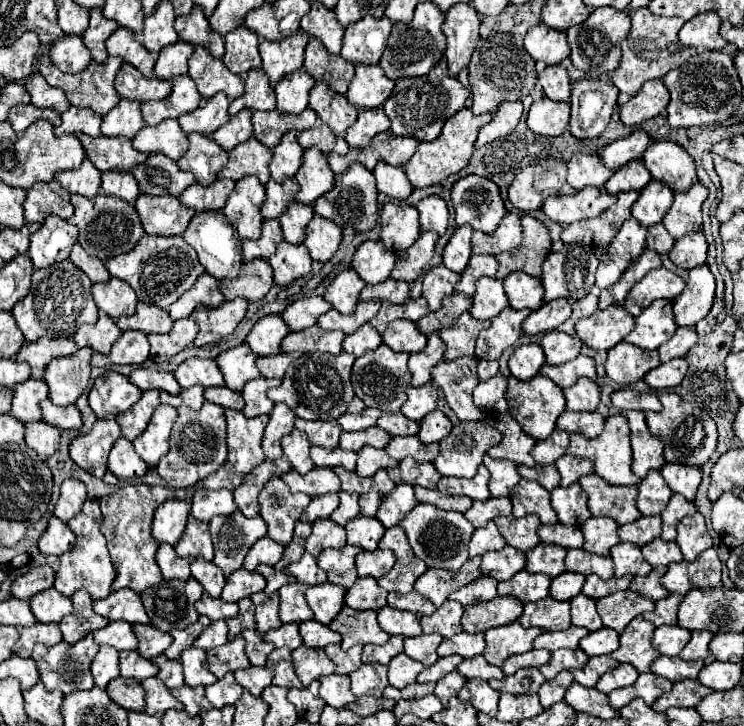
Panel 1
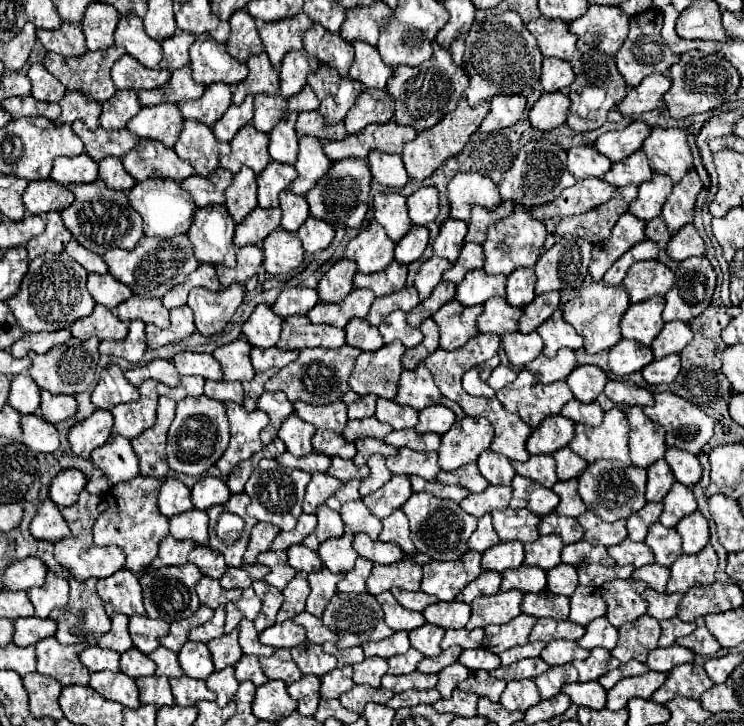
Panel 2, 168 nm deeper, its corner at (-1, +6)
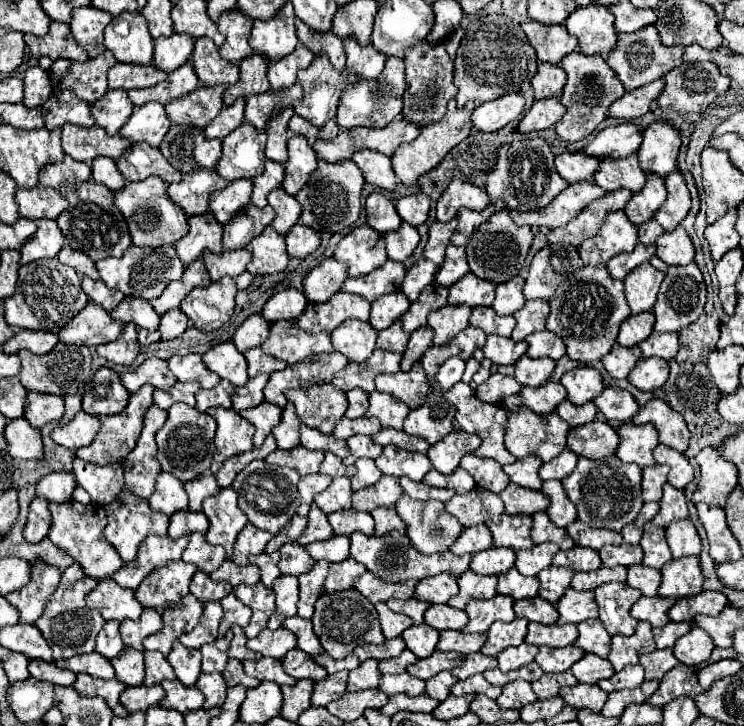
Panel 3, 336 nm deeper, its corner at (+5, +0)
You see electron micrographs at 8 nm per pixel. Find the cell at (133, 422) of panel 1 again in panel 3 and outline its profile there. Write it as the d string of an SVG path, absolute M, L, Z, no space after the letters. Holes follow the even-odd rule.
M144 385L140 387L136 393L130 395L130 401L126 405L126 409L118 415L102 415L100 421L102 421L102 427L96 435L96 439L84 447L84 449L78 449L76 451L76 457L80 459L86 459L90 463L98 463L98 465L106 465L106 463L112 463L114 459L122 461L136 445L136 439L138 435L142 433L142 425L144 425L144 413L146 413L146 407L152 405L152 389L150 385Z

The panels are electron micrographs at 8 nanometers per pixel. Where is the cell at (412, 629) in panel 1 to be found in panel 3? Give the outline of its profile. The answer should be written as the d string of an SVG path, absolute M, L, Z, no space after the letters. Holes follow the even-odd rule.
M376 603L374 607L376 607L376 611L378 611L378 619L380 619L382 633L384 633L386 639L400 637L404 629L412 627L412 619L410 619L408 615L402 615L402 613L394 613L394 611L390 611L386 603Z

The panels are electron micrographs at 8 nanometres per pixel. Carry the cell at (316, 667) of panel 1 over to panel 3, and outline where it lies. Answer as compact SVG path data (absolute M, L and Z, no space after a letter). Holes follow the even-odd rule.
M292 649L284 659L284 671L292 675L294 679L312 679L312 681L322 681L326 679L326 669L320 667L308 653L302 649Z

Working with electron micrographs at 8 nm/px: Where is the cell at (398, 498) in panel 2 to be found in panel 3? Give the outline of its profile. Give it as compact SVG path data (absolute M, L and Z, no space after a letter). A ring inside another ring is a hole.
M382 475L378 483L374 483L374 487L364 487L362 491L356 491L352 495L354 501L354 509L358 511L374 511L378 507L394 507L396 501L402 497L402 487L398 483L396 477L390 475Z

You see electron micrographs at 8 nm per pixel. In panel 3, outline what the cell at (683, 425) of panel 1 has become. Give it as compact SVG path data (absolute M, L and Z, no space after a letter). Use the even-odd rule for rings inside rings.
M650 399L632 421L636 425L652 423L660 435L662 445L668 445L678 453L686 453L690 443L690 431L686 427L684 417L678 411L674 411L666 401Z

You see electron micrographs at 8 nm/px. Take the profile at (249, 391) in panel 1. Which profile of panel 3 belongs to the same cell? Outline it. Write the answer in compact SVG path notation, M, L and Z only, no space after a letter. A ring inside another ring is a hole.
M260 373L260 375L256 375L256 377L252 377L252 379L248 379L248 383L246 385L242 385L242 387L236 387L236 391L234 391L234 395L232 395L232 407L234 407L234 411L244 411L244 409L250 409L250 407L256 407L256 405L260 405L262 401L264 401L264 395L262 395L262 389L264 389L264 385L268 383L268 373Z

